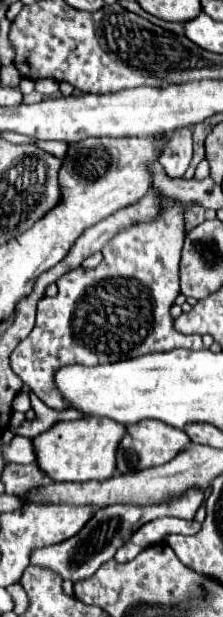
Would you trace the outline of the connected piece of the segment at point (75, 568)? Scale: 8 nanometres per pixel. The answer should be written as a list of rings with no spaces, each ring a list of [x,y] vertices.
[[[198,491],[198,495],[186,495],[186,499],[180,499],[178,503],[164,503],[164,505],[150,505],[150,507],[126,507],[126,505],[112,505],[106,509],[98,509],[92,519],[80,529],[78,535],[74,535],[72,539],[66,539],[62,543],[56,545],[48,545],[48,547],[40,547],[34,549],[30,555],[30,565],[36,567],[44,567],[50,569],[52,573],[56,573],[62,579],[70,579],[72,583],[86,579],[90,575],[96,573],[96,569],[106,563],[108,559],[114,557],[114,553],[130,539],[130,535],[142,527],[144,523],[162,517],[162,515],[172,515],[172,517],[180,517],[180,519],[192,519],[196,509],[200,507],[204,499],[204,493]]]

